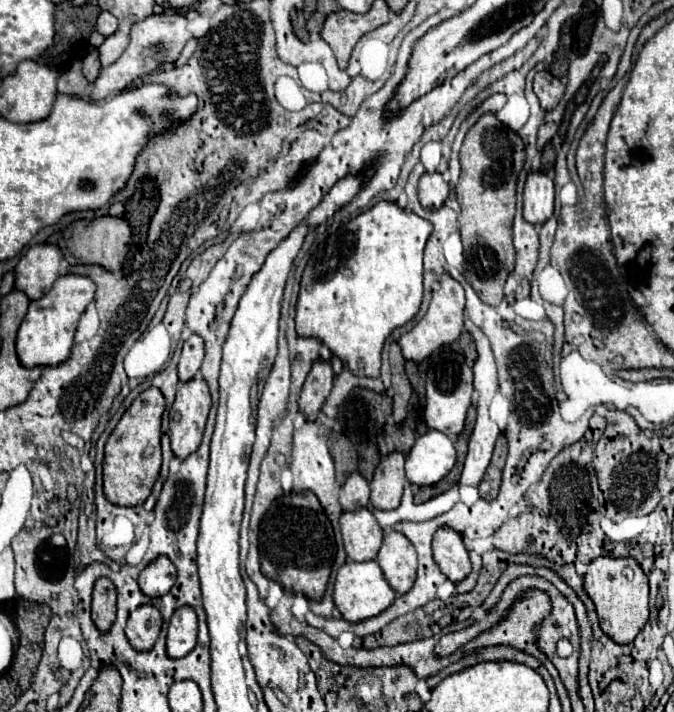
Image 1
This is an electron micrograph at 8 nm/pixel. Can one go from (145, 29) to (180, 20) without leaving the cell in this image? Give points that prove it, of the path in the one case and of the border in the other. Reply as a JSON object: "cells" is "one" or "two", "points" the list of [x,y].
{"cells":"one","points":[[164,30]]}

